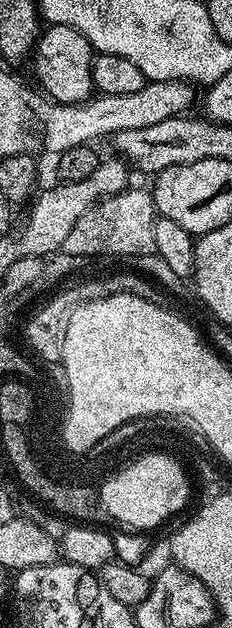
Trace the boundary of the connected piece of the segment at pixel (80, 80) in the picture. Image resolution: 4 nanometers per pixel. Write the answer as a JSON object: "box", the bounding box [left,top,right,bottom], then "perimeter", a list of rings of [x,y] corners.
{"box":[29,25,96,105],"perimeter":[[[47,25],[39,34],[29,64],[35,68],[35,77],[40,81],[42,92],[60,105],[79,105],[91,100],[96,92],[91,74],[93,50],[91,44],[73,27]]]}

